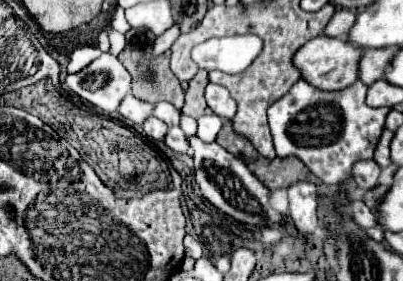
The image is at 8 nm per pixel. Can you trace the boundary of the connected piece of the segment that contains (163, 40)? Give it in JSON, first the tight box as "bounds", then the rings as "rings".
{"bounds":[153,25,179,55],"rings":[[[173,25],[171,29],[167,29],[163,35],[159,35],[157,39],[155,39],[155,43],[153,43],[153,55],[161,55],[161,53],[165,53],[171,45],[173,45],[173,41],[179,37],[179,29],[177,29],[177,25]]]}

